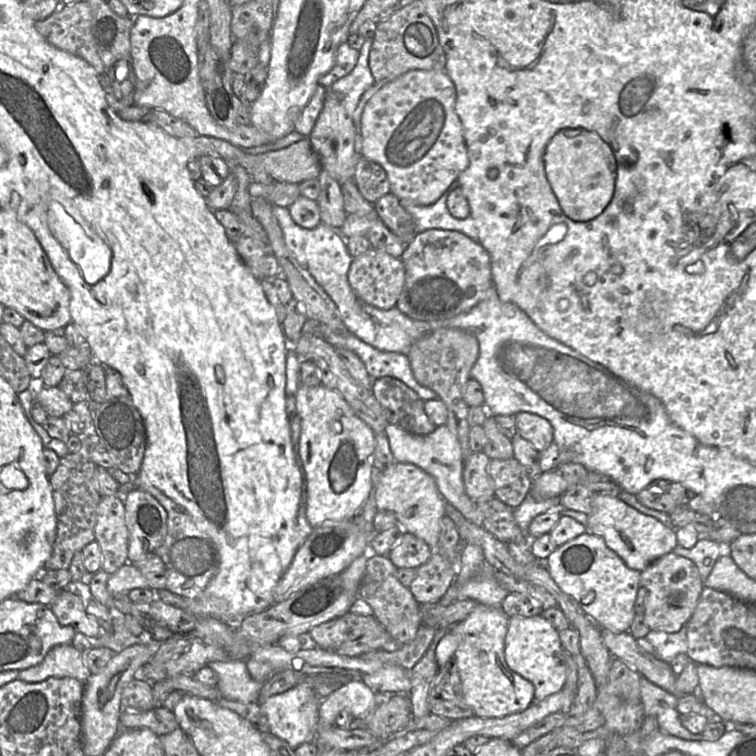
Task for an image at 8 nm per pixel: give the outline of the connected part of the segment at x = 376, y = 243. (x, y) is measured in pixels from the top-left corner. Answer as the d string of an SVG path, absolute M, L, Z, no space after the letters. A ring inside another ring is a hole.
M348 214L338 231L346 240L356 235L364 236L369 240L371 247L395 258L401 258L407 246L384 225L380 218Z

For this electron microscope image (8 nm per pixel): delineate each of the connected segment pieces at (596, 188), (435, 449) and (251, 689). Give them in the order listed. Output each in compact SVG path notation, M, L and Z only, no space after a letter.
M584 129L558 131L548 142L544 171L563 213L573 221L584 222L598 217L613 198L616 166L610 150L596 133Z
M388 424L385 434L396 462L412 463L426 471L435 479L438 490L447 502L455 506L467 519L483 526L476 503L470 498L464 486L464 457L460 443L446 424L436 427L433 432L426 435L412 434L394 424Z
M244 660L215 661L208 665L218 676L223 699L241 703L257 702L264 683L254 680Z

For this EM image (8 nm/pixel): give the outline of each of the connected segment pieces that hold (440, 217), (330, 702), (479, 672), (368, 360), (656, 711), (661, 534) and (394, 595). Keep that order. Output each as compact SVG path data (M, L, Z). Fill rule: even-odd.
M455 180L435 203L428 206L420 206L407 199L399 199L400 205L414 218L418 233L430 229L451 230L478 242L473 218L468 216L465 219L456 219L447 209L447 197L457 187L458 181Z
M362 682L350 683L324 698L319 707L318 731L335 726L341 711L365 719L376 705L376 694Z
M480 603L465 620L457 624L459 646L454 658L464 699L478 717L505 717L526 710L534 702L533 683L510 669L505 660L509 618L502 608Z
M322 327L321 337L334 348L341 347L354 352L372 379L390 376L412 388L424 401L438 398L435 391L417 382L406 354L378 350L352 333L337 335L325 327Z
M641 676L639 684L645 714L657 718L660 731L685 740L704 739L702 734L693 734L681 724L681 714L677 710L678 697L644 676Z
M596 493L588 514L587 529L600 536L631 569L642 572L650 563L673 552L678 544L675 528L666 526L658 519L645 515L619 498L605 493Z
M375 555L369 558L358 597L363 598L371 606L374 617L389 634L404 645L414 640L422 619L420 604L413 596L410 587L404 586L398 580L397 569L386 555Z

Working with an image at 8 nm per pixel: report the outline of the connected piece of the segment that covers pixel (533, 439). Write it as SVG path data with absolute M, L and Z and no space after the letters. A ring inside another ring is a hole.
M519 412L515 415L519 435L528 440L539 452L554 442L554 431L550 422L534 413Z

